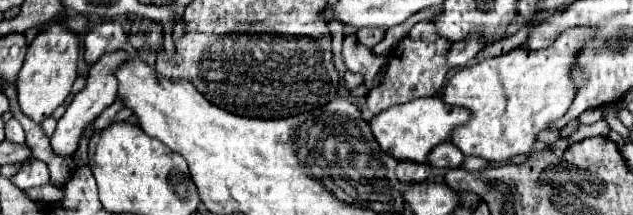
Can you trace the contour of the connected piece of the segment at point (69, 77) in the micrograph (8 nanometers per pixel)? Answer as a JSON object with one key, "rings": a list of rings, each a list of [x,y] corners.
{"rings":[[[52,22],[46,32],[38,34],[26,52],[26,60],[18,72],[18,104],[24,116],[42,124],[66,100],[76,80],[76,64],[80,56],[78,34],[68,32],[60,22]]]}

